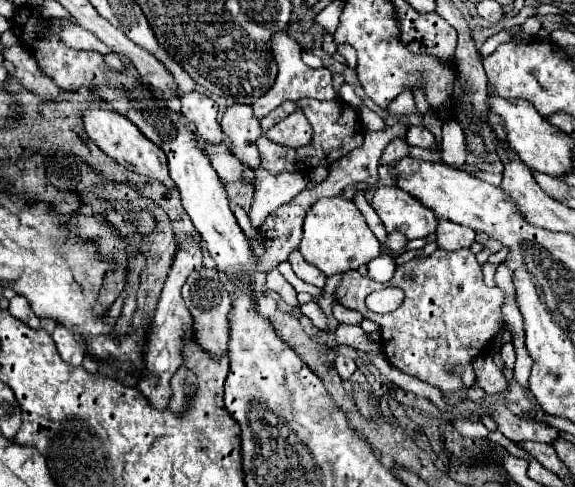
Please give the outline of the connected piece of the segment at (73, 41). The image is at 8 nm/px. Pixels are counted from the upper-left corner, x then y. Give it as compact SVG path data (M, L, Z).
M60 19L58 21L64 29L58 31L58 35L62 37L62 41L74 49L90 49L90 51L98 51L102 55L106 53L112 53L112 47L108 47L106 43L102 43L94 33L82 29L82 27L76 27L74 23L66 21L66 19Z

